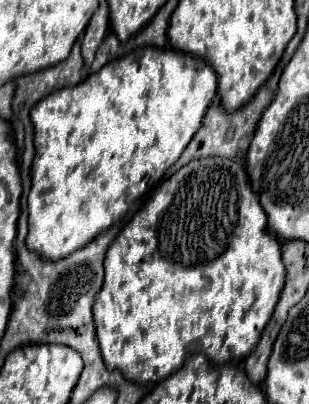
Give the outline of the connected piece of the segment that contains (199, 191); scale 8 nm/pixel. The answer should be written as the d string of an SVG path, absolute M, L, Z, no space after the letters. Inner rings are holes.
M199 158L185 164L179 172L175 172L171 178L163 180L151 194L145 208L121 230L121 234L115 238L111 248L105 256L105 282L103 288L95 300L93 306L93 318L97 328L97 340L101 348L101 356L111 370L121 370L127 380L147 384L147 382L161 382L171 372L179 370L183 360L191 352L203 352L207 358L211 358L215 364L221 364L229 358L245 358L255 344L261 338L261 332L267 326L267 320L271 320L273 310L279 302L279 296L285 288L285 276L287 270L281 262L281 246L275 236L267 230L267 216L263 216L263 208L259 208L259 196L249 186L245 166L241 160L231 158Z

